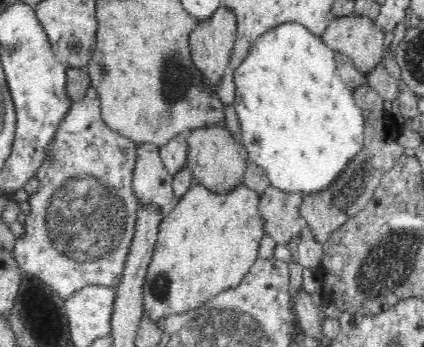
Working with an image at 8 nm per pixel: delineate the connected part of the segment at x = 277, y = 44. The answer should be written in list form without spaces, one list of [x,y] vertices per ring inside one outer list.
[[[287,22],[283,25],[278,25],[278,28],[272,28],[272,30],[262,33],[254,41],[254,45],[252,45],[252,49],[250,49],[246,59],[242,61],[242,65],[238,65],[238,69],[233,71],[233,81],[235,83],[235,102],[233,106],[241,127],[242,143],[246,148],[249,160],[252,160],[265,171],[269,183],[275,189],[286,193],[301,193],[302,196],[324,191],[326,187],[330,187],[338,179],[340,173],[350,163],[350,159],[356,157],[362,151],[365,132],[363,111],[356,105],[353,98],[353,90],[350,90],[340,78],[336,70],[336,62],[334,62],[334,53],[335,51],[323,42],[321,36],[314,35],[308,28],[298,23]]]

